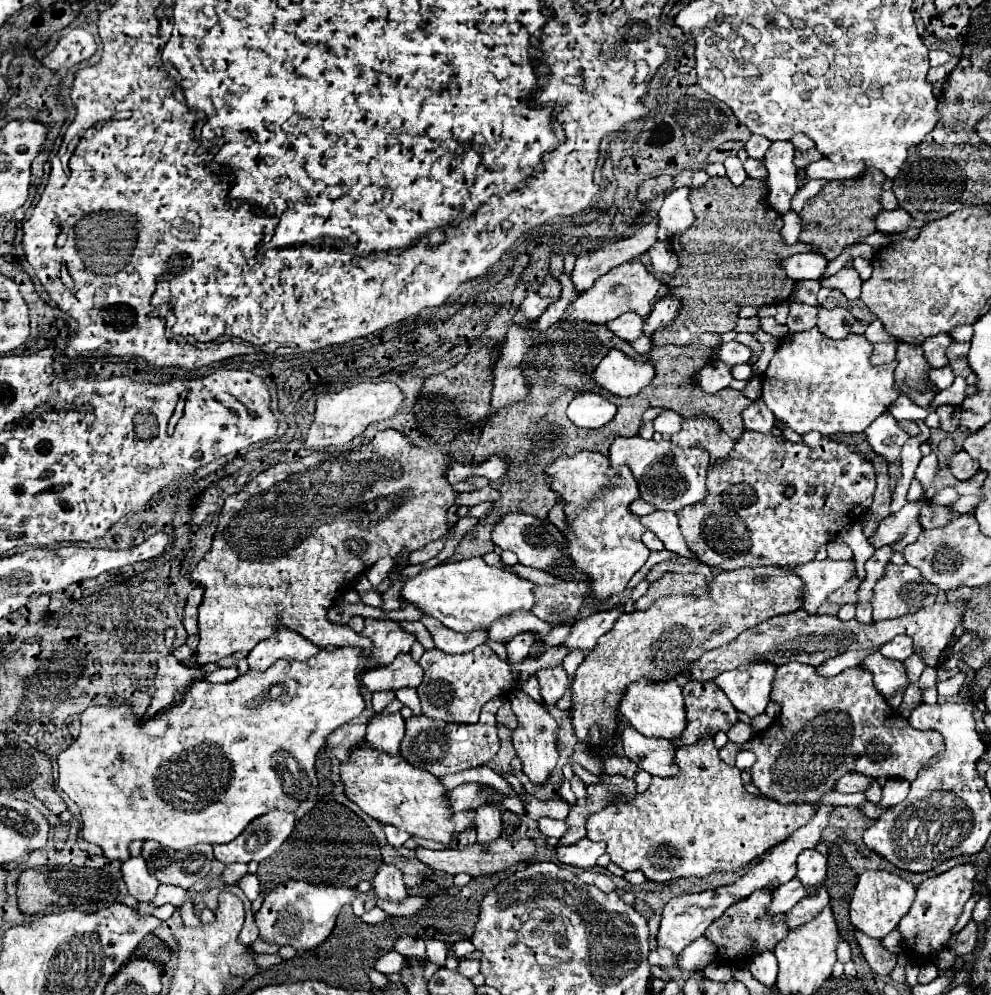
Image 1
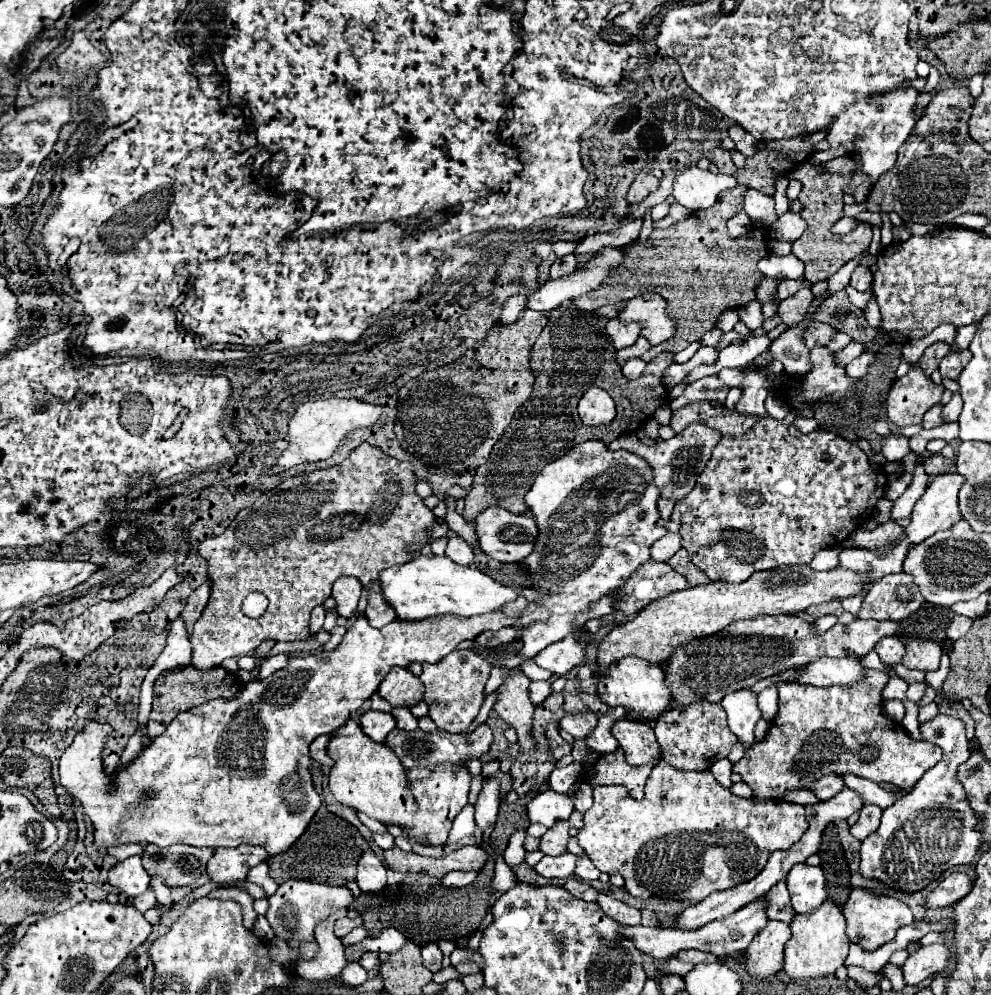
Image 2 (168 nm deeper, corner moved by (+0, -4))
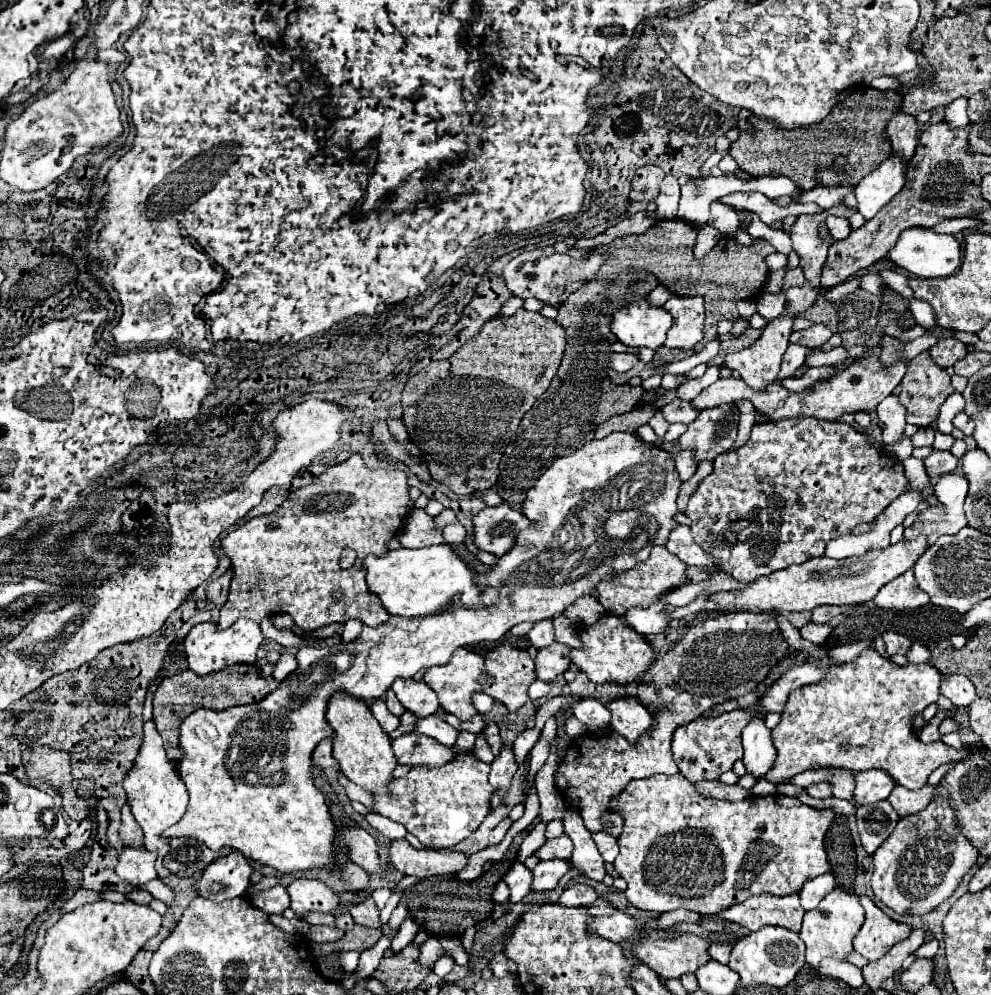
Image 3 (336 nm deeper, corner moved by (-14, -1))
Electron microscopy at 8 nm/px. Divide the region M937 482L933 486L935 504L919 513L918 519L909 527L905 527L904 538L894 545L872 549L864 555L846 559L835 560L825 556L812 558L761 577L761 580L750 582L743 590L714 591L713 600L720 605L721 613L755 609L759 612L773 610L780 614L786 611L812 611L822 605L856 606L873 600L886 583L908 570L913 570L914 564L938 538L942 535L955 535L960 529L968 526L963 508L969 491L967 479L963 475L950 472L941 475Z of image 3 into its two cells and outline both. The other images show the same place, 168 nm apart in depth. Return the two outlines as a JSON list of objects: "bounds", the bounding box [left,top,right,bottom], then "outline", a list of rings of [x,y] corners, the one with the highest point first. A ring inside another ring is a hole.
[{"bounds":[903,472,969,546],"outline":[[[950,472],[941,475],[935,490],[935,504],[918,514],[918,519],[905,527],[903,537],[915,539],[926,536],[929,546],[934,545],[942,535],[955,535],[968,526],[964,502],[968,496],[969,483],[963,475]]]},{"bounds":[713,535,928,614],"outline":[[[919,535],[915,539],[903,538],[894,545],[872,549],[864,555],[846,559],[835,560],[825,556],[812,558],[750,582],[743,590],[714,591],[713,600],[720,605],[721,613],[755,609],[759,612],[773,610],[782,614],[786,611],[812,611],[822,605],[856,606],[873,600],[886,583],[908,570],[913,570],[914,564],[928,547],[927,537]]]}]

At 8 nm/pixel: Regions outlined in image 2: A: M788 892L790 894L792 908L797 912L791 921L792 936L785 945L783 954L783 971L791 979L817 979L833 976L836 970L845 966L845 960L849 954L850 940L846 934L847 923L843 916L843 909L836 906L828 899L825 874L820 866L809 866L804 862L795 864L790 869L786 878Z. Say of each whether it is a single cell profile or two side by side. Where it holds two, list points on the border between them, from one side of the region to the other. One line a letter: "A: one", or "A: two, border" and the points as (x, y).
A: two, border (827, 899), (814, 910), (797, 913)

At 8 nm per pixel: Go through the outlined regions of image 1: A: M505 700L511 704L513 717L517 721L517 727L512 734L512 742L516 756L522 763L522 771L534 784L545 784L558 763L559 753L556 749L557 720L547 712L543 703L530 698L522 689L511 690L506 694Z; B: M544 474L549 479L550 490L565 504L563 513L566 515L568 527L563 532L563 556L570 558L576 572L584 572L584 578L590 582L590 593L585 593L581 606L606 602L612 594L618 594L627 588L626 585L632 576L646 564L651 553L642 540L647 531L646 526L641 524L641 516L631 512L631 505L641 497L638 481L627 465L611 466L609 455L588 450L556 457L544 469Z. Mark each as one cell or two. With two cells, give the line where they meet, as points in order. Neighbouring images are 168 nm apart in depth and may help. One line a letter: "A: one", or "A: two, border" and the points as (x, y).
A: one
B: one

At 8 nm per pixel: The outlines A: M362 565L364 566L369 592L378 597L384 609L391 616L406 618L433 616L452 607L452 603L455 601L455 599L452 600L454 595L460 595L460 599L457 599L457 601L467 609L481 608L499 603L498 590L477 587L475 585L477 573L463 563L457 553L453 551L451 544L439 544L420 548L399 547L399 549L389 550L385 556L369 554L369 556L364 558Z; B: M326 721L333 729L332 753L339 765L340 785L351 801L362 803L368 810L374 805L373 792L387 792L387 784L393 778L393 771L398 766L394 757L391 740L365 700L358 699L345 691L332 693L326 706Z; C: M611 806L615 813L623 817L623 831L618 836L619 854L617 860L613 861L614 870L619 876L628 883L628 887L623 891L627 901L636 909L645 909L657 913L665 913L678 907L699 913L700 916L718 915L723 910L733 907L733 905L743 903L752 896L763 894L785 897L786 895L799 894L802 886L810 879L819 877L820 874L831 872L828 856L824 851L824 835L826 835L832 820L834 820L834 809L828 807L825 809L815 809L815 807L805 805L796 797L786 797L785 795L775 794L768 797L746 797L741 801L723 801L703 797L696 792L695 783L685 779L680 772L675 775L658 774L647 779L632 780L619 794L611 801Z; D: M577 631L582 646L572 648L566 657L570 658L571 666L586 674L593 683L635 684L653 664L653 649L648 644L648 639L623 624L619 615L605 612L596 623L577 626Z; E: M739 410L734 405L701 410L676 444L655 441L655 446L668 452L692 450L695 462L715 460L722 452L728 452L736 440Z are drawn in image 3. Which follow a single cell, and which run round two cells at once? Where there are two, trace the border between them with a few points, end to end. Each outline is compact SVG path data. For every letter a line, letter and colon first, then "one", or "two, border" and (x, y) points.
A: one
B: two, border (339, 772), (341, 771), (350, 780), (372, 793)
C: one
D: one
E: one

